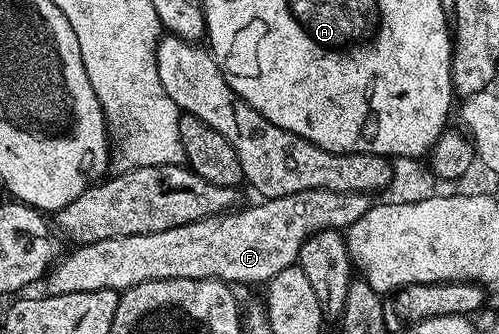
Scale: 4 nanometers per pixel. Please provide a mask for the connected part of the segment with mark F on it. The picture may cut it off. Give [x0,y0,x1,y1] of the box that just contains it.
[46,189,373,294]

